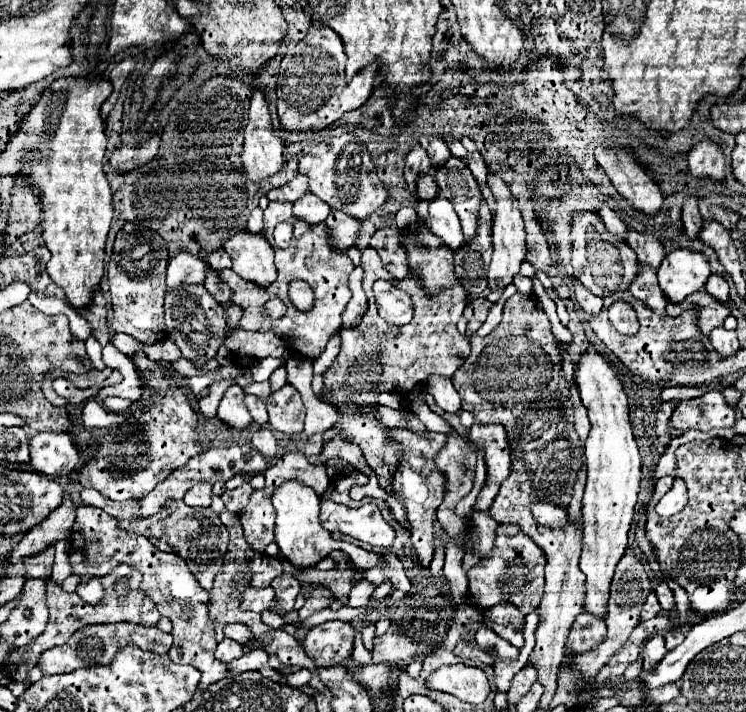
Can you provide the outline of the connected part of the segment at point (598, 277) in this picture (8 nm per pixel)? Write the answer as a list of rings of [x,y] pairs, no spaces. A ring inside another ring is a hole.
[[[576,211],[572,213],[572,267],[574,277],[582,281],[582,285],[594,295],[606,297],[614,291],[628,289],[630,281],[638,273],[638,261],[634,259],[634,249],[628,243],[618,241],[614,233],[610,233],[596,211]]]

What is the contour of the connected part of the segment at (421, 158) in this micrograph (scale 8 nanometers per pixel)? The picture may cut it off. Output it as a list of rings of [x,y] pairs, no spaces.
[[[416,143],[416,145],[410,149],[410,153],[406,155],[406,165],[404,165],[404,177],[406,177],[406,183],[410,185],[410,191],[412,191],[412,193],[416,193],[416,191],[414,191],[416,177],[418,177],[420,173],[428,173],[428,171],[430,171],[430,159],[428,159],[428,155],[426,155],[426,149],[424,149],[420,143]]]

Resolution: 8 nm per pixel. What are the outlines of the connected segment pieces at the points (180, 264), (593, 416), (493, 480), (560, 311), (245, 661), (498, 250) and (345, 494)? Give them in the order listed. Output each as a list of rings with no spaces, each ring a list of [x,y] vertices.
[[[178,251],[178,255],[170,257],[168,265],[168,289],[178,289],[182,283],[202,283],[206,279],[206,261],[190,255],[188,251]]]
[[[588,345],[576,363],[574,375],[582,405],[588,409],[588,419],[592,425],[584,447],[588,467],[588,483],[582,501],[584,533],[580,555],[580,569],[586,575],[584,607],[594,615],[604,617],[614,569],[628,545],[628,529],[640,487],[640,455],[628,419],[628,397],[614,365],[606,361],[604,355],[594,349],[594,345]]]
[[[474,423],[470,427],[470,439],[476,447],[484,447],[486,465],[488,465],[488,479],[484,489],[478,495],[478,501],[474,509],[488,511],[494,497],[498,495],[498,489],[502,481],[510,475],[510,447],[508,447],[508,435],[502,425],[478,425]]]
[[[546,289],[546,292],[556,304],[556,311],[560,319],[560,322],[564,326],[567,326],[569,322],[569,314],[566,305],[564,304],[564,301],[557,295],[557,293],[553,289]]]
[[[250,647],[250,651],[244,651],[244,655],[240,659],[230,663],[230,669],[232,669],[232,675],[254,669],[272,681],[276,681],[280,677],[280,671],[276,671],[268,665],[268,653],[262,647]]]
[[[488,171],[488,185],[494,193],[496,199],[496,213],[492,215],[492,241],[494,241],[494,255],[488,267],[488,287],[494,291],[498,287],[506,287],[508,283],[512,283],[512,277],[520,271],[520,265],[524,261],[526,255],[526,233],[524,233],[524,221],[522,221],[522,213],[518,209],[518,199],[510,193],[508,183],[496,173],[496,171]]]
[[[352,471],[352,473],[348,473],[348,475],[336,475],[336,477],[332,477],[332,481],[330,481],[330,487],[324,491],[324,499],[330,499],[330,501],[336,501],[336,503],[344,503],[344,505],[348,505],[348,507],[360,507],[362,503],[370,503],[372,499],[370,497],[364,497],[364,499],[360,499],[360,501],[352,501],[350,499],[350,489],[354,487],[354,485],[366,485],[366,475],[364,473],[360,473],[360,471]]]

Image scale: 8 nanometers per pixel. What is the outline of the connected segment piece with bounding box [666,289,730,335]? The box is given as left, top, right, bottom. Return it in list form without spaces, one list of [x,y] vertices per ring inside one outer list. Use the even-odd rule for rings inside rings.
[[[706,289],[696,291],[694,295],[688,295],[682,303],[670,303],[666,305],[668,315],[680,315],[684,309],[698,307],[698,317],[700,317],[700,329],[704,335],[708,335],[714,327],[720,327],[724,319],[730,315],[730,309],[724,303],[718,303],[712,295],[706,295]]]

